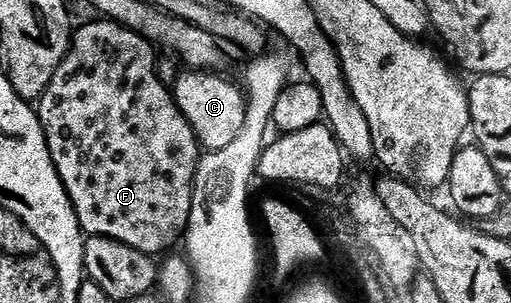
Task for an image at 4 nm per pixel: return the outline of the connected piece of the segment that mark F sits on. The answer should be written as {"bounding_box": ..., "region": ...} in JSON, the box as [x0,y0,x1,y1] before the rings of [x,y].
{"bounding_box":[38,19,202,255],"region":[[[95,19],[89,25],[84,25],[72,34],[72,44],[68,47],[68,53],[62,59],[58,71],[54,71],[54,79],[50,79],[50,87],[41,95],[38,102],[38,112],[42,131],[46,135],[46,143],[50,151],[50,159],[66,187],[66,195],[78,215],[78,223],[81,230],[88,237],[105,237],[114,239],[118,243],[126,243],[126,247],[134,247],[134,251],[142,251],[149,255],[156,253],[167,254],[175,241],[183,238],[190,219],[192,210],[192,188],[196,178],[196,168],[202,156],[202,146],[197,141],[190,123],[182,115],[182,111],[176,105],[173,90],[164,86],[160,73],[156,70],[156,53],[151,41],[147,41],[142,35],[130,31],[125,25],[107,19]]]}

